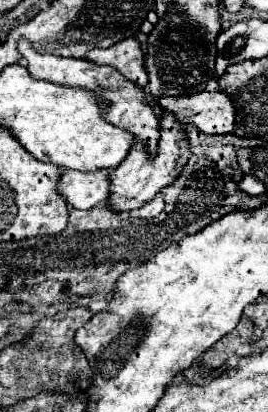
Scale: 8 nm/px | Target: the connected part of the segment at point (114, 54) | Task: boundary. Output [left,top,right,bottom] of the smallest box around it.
[87,38,147,86]

